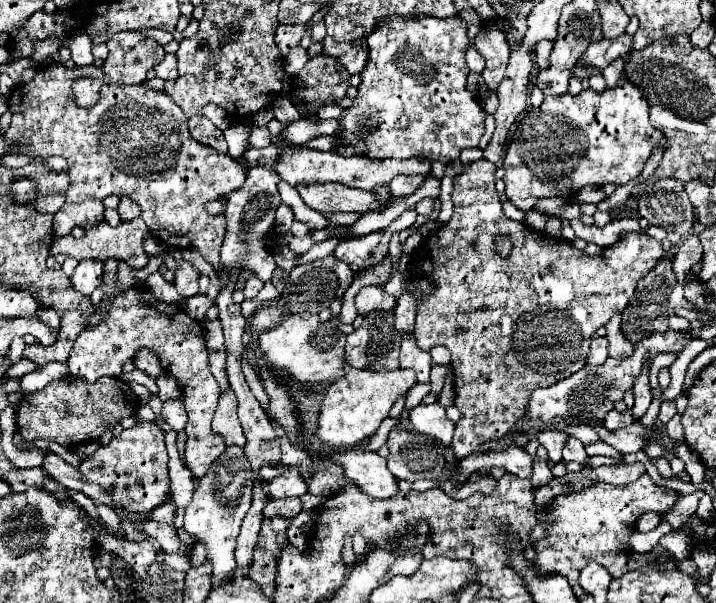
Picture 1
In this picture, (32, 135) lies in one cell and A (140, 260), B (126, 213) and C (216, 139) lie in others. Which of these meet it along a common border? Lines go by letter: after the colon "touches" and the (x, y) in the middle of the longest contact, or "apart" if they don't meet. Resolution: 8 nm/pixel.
A: touches (145, 223)
B: touches (133, 201)
C: touches (202, 143)

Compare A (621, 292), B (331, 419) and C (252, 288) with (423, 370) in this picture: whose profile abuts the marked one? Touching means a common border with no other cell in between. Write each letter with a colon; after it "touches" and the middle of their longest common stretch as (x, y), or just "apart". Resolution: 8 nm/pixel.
A: touches (417, 344)
B: touches (412, 370)
C: apart

